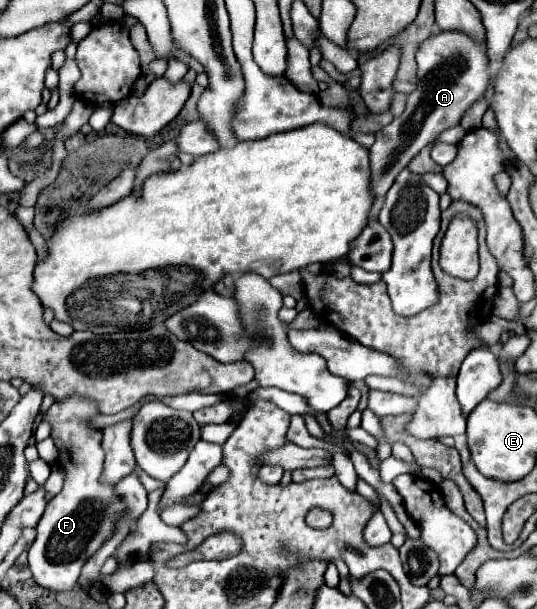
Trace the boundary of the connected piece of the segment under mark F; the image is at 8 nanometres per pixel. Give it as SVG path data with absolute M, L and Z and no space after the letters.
M81 395L55 401L43 413L43 421L51 425L51 437L59 451L65 485L61 493L47 503L37 525L37 537L29 549L29 569L35 581L51 591L75 587L85 561L105 543L105 539L109 539L109 535L113 535L117 519L125 513L125 503L115 493L115 487L101 483L105 455L101 449L101 429L91 421L95 415L99 415L97 403Z

